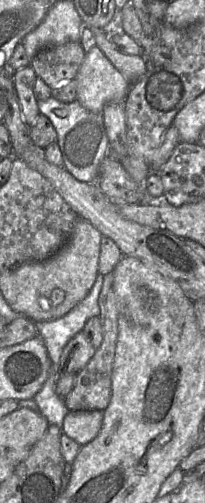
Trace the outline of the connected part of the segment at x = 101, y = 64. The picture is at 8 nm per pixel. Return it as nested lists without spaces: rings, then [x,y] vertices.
[[[96,44],[87,50],[75,81],[78,102],[97,114],[109,103],[125,101],[132,85]]]

